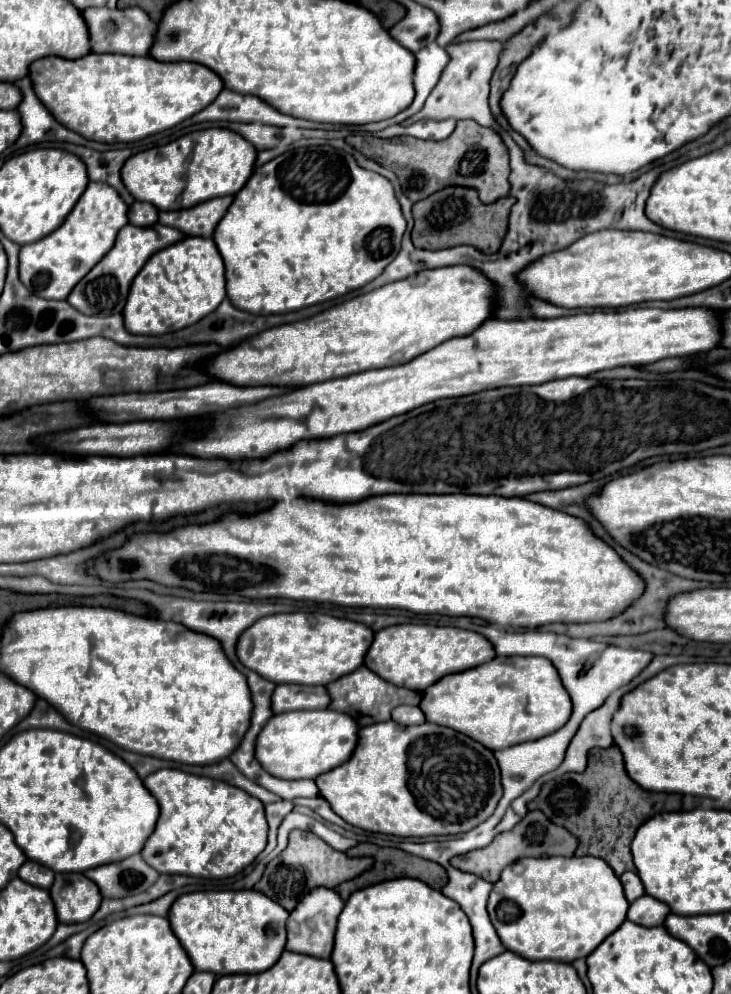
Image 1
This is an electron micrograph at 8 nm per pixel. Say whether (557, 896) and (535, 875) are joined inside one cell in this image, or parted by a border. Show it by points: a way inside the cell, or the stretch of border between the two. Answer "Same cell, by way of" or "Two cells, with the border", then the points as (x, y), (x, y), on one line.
Same cell, by way of (554, 901)

